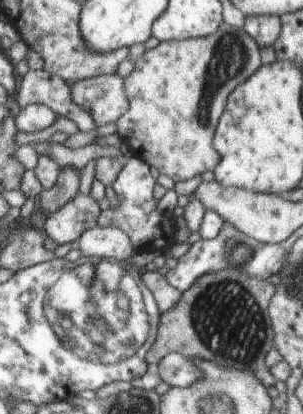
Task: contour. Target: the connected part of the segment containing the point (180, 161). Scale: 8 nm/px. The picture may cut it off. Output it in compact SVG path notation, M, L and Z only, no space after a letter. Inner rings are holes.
M225 23L219 30L206 37L193 37L185 40L167 42L161 41L158 46L147 49L143 55L132 59L132 61L134 63L133 71L123 79L124 91L128 100L128 109L116 122L118 135L127 144L130 154L140 156L149 166L155 166L160 174L171 177L175 182L189 180L206 170L215 170L216 166L221 162L222 156L214 147L213 137L220 119L219 116L225 110L227 96L235 90L236 86L239 86L239 84L245 82L251 75L255 74L257 68L261 66L261 56L259 56L259 48L257 48L256 40L252 36L249 36L249 33L243 27L238 28Z

